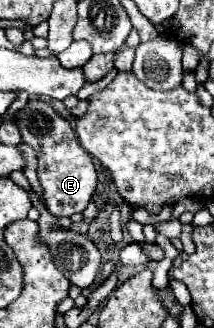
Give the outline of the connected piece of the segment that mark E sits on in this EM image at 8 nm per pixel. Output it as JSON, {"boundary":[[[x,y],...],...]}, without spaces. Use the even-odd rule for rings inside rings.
{"boundary":[[[29,101],[27,107],[17,115],[17,125],[23,133],[27,145],[31,145],[39,159],[37,177],[43,185],[45,207],[51,215],[71,217],[73,213],[81,213],[95,193],[97,187],[97,171],[91,155],[77,143],[75,131],[69,121],[53,111],[53,107],[45,101]]]}

